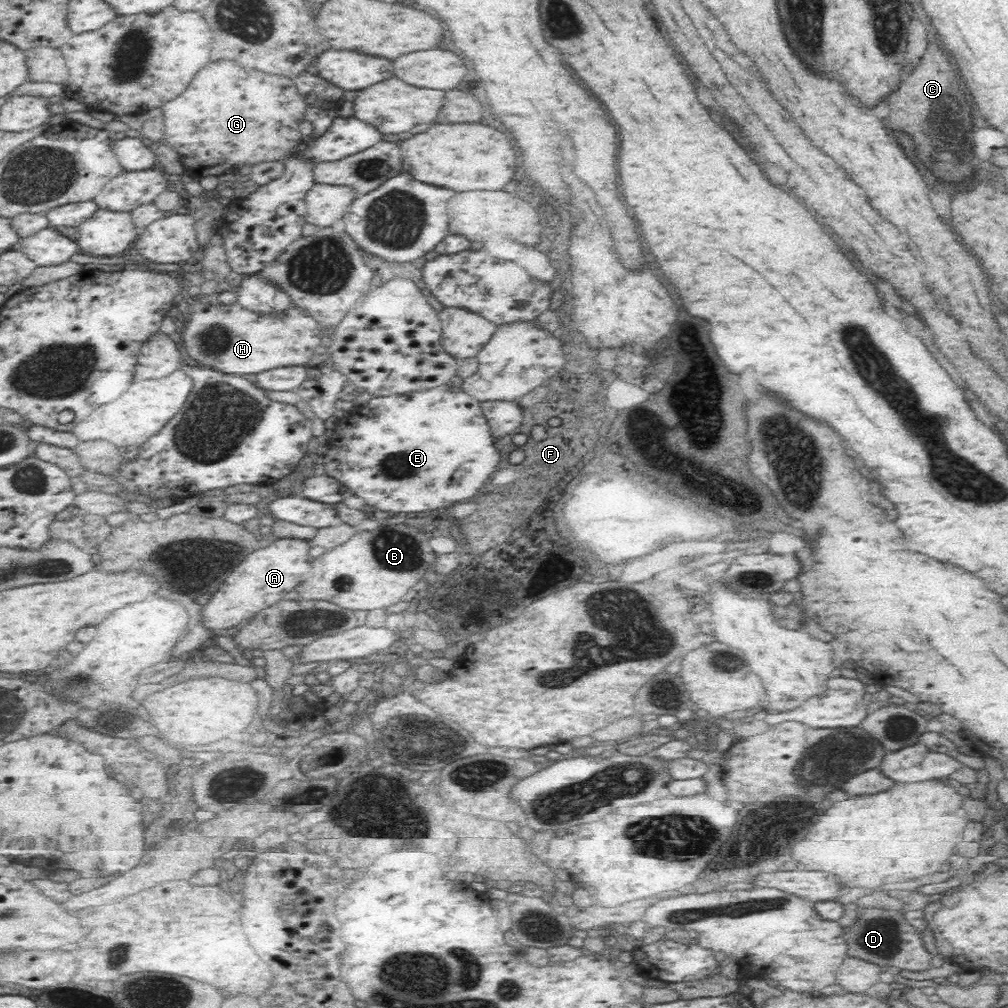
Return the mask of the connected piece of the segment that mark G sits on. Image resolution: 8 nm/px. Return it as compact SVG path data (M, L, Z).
M221 59L204 66L188 88L174 100L162 106L164 110L163 142L178 153L183 166L183 180L187 177L215 177L242 164L276 162L290 157L304 138L298 125L306 116L305 102L294 87L293 78L276 73L274 69L245 66L238 60Z

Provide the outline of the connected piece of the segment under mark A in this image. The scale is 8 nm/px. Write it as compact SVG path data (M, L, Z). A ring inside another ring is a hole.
M274 540L270 546L250 552L222 582L220 590L212 594L208 604L202 608L202 628L208 630L228 630L241 628L251 620L257 612L282 601L294 597L296 586L306 580L304 564L308 564L307 540Z

